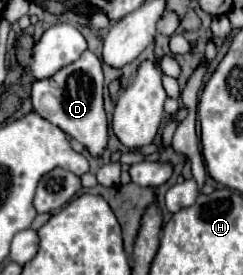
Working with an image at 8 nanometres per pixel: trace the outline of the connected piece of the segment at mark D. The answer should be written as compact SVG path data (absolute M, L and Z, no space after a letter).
M84 51L76 63L60 69L50 81L36 81L36 85L32 85L32 107L40 117L80 141L92 155L102 155L108 143L108 121L102 105L102 85L102 61L92 51Z

